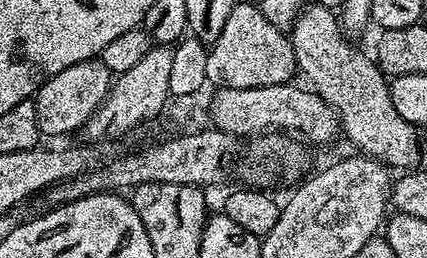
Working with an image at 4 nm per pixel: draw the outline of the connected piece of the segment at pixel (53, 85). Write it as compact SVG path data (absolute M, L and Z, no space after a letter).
M100 58L79 61L75 65L67 65L63 73L55 73L38 89L33 104L35 117L39 121L42 136L65 135L82 126L86 119L92 117L95 109L107 97L111 86L111 76L107 65L103 65Z

